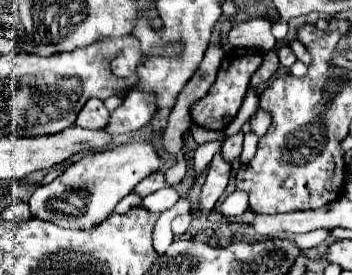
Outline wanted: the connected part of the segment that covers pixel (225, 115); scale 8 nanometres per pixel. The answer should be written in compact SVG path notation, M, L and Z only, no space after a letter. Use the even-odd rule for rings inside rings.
M235 48L235 50L227 52L223 62L221 62L219 76L217 76L215 84L211 86L209 94L191 106L193 122L207 128L207 130L223 130L223 128L227 128L229 122L235 118L235 114L237 114L237 110L239 110L241 102L243 102L243 96L245 96L245 92L249 88L249 80L251 80L253 72L259 68L261 60L263 60L263 54L257 52L257 50Z

